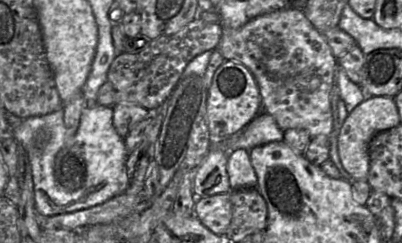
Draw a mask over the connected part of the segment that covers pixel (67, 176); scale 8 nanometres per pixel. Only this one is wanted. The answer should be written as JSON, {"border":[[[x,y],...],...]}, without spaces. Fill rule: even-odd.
{"border":[[[78,146],[62,148],[54,160],[54,182],[59,183],[65,191],[78,191],[86,176],[86,166]]]}

